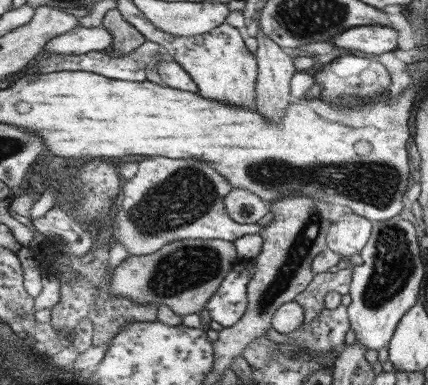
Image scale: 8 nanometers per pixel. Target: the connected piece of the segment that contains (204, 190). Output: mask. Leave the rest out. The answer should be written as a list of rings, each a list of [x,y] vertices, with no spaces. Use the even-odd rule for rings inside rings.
[[[148,157],[136,164],[135,175],[123,184],[123,198],[117,204],[113,238],[122,244],[127,254],[141,256],[159,250],[161,246],[177,240],[225,240],[234,242],[244,234],[259,233],[262,228],[257,224],[238,224],[226,214],[223,197],[232,190],[229,183],[216,174],[206,162],[190,159],[171,159],[166,157]]]

